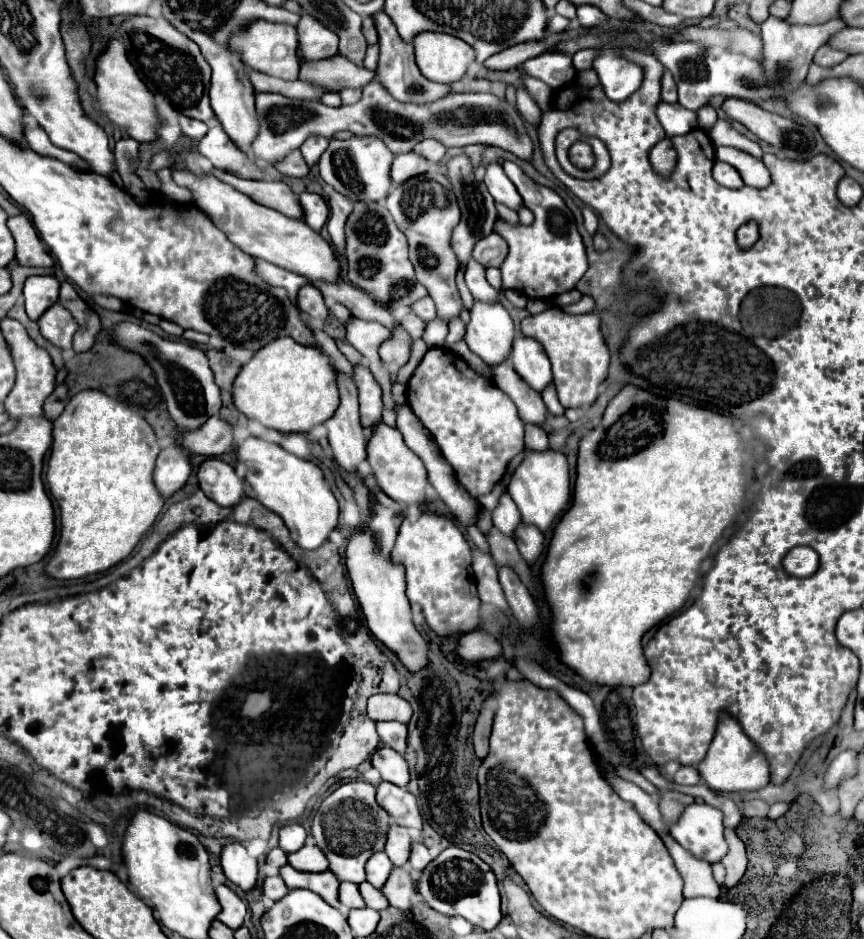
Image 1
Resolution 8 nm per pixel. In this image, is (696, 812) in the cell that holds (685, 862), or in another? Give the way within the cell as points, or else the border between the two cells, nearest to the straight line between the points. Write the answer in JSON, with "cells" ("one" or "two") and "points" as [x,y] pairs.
{"cells":"two","points":[[668,832],[684,848],[687,848],[697,859],[707,860],[712,865]]}

